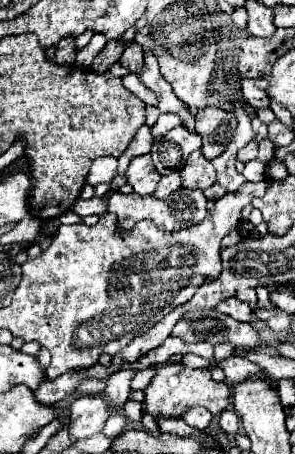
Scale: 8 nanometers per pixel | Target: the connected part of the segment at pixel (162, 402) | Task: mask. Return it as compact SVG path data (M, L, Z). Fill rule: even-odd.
M166 363L156 371L150 385L144 389L142 413L150 415L154 419L160 419L160 417L180 419L192 407L202 405L212 415L218 415L228 407L230 397L232 397L232 391L230 391L228 383L226 381L214 381L208 369L190 369L182 363Z

